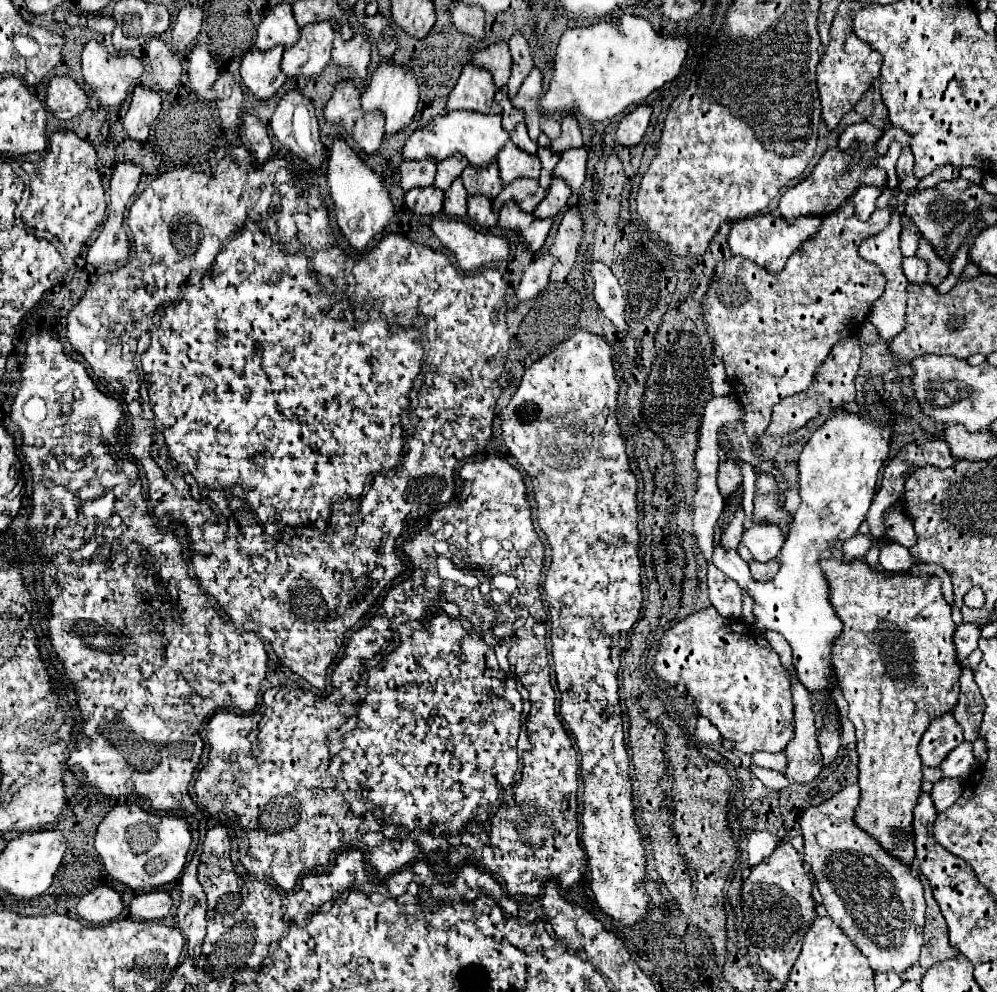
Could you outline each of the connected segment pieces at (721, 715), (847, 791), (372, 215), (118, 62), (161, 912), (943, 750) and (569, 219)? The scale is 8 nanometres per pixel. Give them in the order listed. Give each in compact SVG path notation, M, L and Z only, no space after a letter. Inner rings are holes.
M708 606L704 610L698 610L682 620L678 620L670 630L664 632L662 640L660 640L660 646L658 646L658 652L654 656L654 666L652 666L652 672L666 684L670 686L684 686L686 694L694 698L696 706L698 706L698 714L700 716L706 716L722 734L724 740L732 740L734 742L734 750L738 752L744 752L744 754L754 754L758 750L764 750L764 752L782 752L786 748L786 744L792 740L794 736L794 706L792 706L792 696L790 696L790 676L788 672L782 668L780 664L780 658L778 654L772 650L772 646L766 642L766 638L762 638L758 634L758 630L754 626L748 626L746 622L742 620L730 620L730 618L724 618L718 614L718 610L714 606Z
M850 784L836 792L830 800L808 808L800 818L804 836L804 862L810 866L814 884L822 894L822 904L830 918L854 940L868 956L874 972L904 974L918 964L924 930L924 896L920 880L902 862L886 854L878 842L860 830L852 816L860 800L858 784ZM892 900L894 918L882 916Z
M336 140L328 158L328 170L326 170L330 196L334 202L334 216L336 224L340 226L344 238L356 252L364 252L368 244L382 234L382 230L388 226L388 222L394 216L394 206L390 202L388 192L384 190L380 178L364 166L364 162L358 158L358 154L344 142Z
M96 40L88 42L82 50L82 78L84 78L84 84L90 90L90 94L100 102L100 106L118 106L132 92L132 88L136 86L142 72L144 72L144 68L142 68L140 58L130 56L130 54L112 56Z
M152 890L146 894L138 894L130 902L130 916L136 920L160 920L168 914L172 900L166 892Z
M950 712L942 714L934 718L934 722L924 732L918 746L920 758L926 766L938 766L946 758L946 754L956 746L960 746L962 742L964 742L964 736L962 736L960 724L954 720Z
M568 210L564 214L564 218L556 230L554 242L548 250L556 258L556 264L550 272L552 282L562 282L568 276L568 272L576 260L576 250L578 250L580 238L582 238L582 218L578 212Z

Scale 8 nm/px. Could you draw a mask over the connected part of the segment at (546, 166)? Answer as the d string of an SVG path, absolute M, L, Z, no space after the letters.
M542 134L538 138L538 158L542 162L542 174L540 174L540 180L538 182L540 182L540 186L544 190L548 190L550 180L552 180L552 170L554 170L556 162L560 160L560 156L550 150L550 138L546 134Z

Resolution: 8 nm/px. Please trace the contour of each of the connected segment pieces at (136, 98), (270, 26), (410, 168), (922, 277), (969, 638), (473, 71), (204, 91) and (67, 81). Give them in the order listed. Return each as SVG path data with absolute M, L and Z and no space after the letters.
M136 86L132 92L130 108L122 122L124 132L138 142L146 142L150 126L158 116L158 112L160 112L160 94L156 94L150 88Z
M276 4L268 16L262 20L258 26L258 38L256 38L256 48L260 52L266 52L274 46L284 46L290 48L300 36L300 28L296 26L296 20L292 16L290 4Z
M404 160L400 164L400 186L404 192L408 192L412 188L432 186L434 176L436 176L436 162L434 160L422 160L422 162Z
M908 256L902 260L902 270L910 282L926 282L928 268L926 268L924 260L920 260L916 256Z
M962 624L962 626L958 626L958 630L956 630L956 638L954 638L954 642L956 642L956 650L958 650L958 658L960 660L964 660L966 656L970 656L976 648L978 648L978 640L980 640L980 628L976 626L976 624Z
M466 64L454 90L448 96L448 112L452 110L474 110L482 114L498 114L500 106L492 100L496 86L492 74L484 68Z
M196 44L188 54L188 76L190 76L190 86L194 88L199 98L215 100L212 84L218 80L220 70L204 44Z
M54 76L46 86L46 106L56 118L70 120L86 110L88 96L70 76Z

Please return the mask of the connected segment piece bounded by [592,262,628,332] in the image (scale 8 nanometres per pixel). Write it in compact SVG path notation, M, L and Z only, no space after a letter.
M592 262L592 278L594 278L594 300L600 306L602 314L620 332L626 332L628 326L624 322L624 296L616 276L610 272L608 266Z

